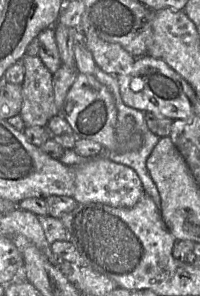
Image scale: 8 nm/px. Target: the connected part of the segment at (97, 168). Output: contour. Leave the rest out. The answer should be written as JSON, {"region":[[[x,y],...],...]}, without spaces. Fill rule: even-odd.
{"region":[[[98,156],[74,167],[75,181],[72,197],[78,204],[101,203],[116,208],[131,208],[144,195],[138,174],[130,167]]]}

